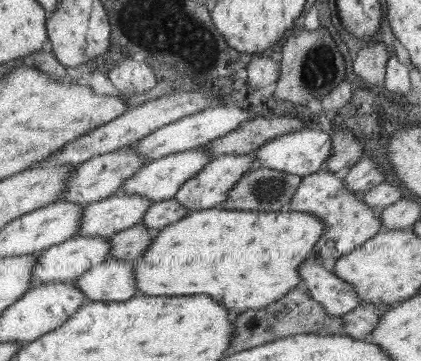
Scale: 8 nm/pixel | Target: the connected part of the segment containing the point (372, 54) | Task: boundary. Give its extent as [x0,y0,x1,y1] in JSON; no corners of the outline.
[354,40,388,86]

